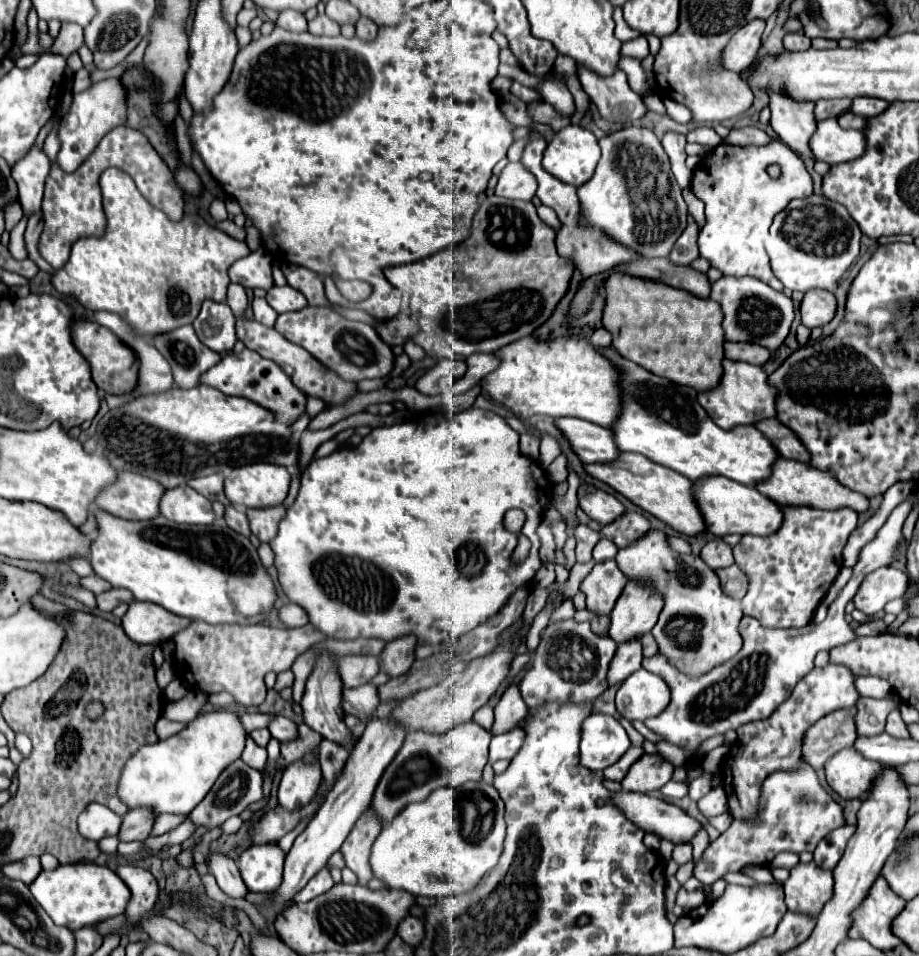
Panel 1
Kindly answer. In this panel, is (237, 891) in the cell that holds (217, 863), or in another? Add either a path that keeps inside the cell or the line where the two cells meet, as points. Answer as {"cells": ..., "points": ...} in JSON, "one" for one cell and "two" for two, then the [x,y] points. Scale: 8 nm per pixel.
{"cells":"one","points":[[228,877]]}

